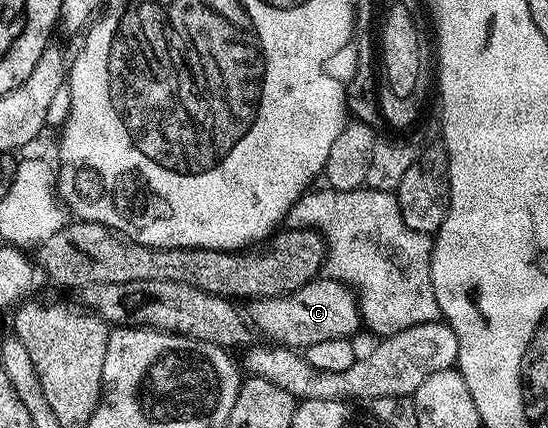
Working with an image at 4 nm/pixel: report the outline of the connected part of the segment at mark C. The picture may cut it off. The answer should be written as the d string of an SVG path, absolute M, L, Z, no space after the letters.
M319 277L287 295L272 299L256 299L249 304L249 320L259 332L276 339L277 344L289 349L305 349L320 341L350 339L363 326L359 311L359 297L354 287L340 280Z

